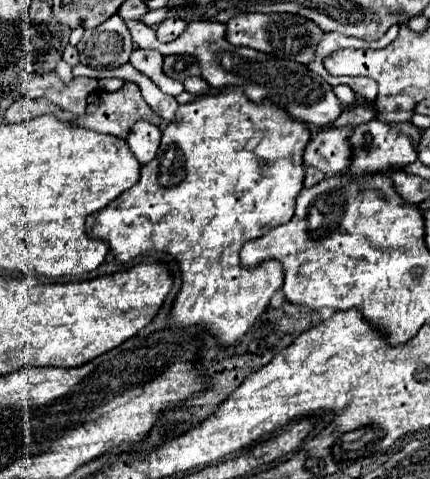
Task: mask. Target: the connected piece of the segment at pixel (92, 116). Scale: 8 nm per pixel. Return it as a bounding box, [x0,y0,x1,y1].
[74,82,160,138]

